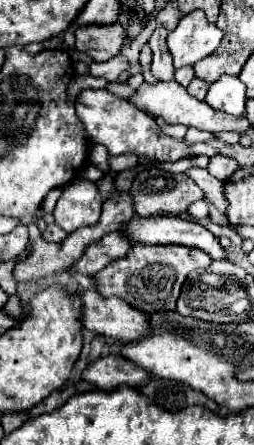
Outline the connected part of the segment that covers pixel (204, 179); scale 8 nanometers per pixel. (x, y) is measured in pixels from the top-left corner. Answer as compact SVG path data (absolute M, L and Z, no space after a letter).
M190 170L188 176L204 190L206 200L218 208L220 214L228 212L228 200L224 198L224 184L218 178L212 178L208 170Z

